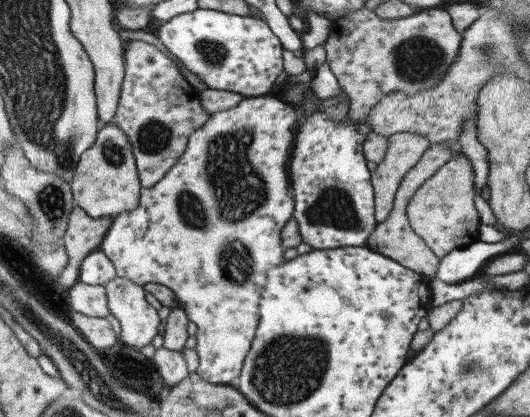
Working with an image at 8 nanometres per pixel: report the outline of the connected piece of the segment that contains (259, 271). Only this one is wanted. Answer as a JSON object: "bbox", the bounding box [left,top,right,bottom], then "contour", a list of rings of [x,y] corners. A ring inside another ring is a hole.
{"bbox":[99,95,298,385],"contour":[[[267,95],[244,97],[233,108],[223,112],[215,112],[199,128],[188,137],[185,151],[177,162],[149,188],[140,188],[140,198],[134,209],[116,214],[101,239],[99,250],[111,261],[117,277],[125,278],[137,285],[149,282],[161,284],[173,292],[179,308],[186,312],[186,317],[196,326],[196,343],[194,351],[198,356],[196,373],[216,385],[233,385],[238,378],[243,360],[250,349],[254,334],[225,334],[225,330],[207,330],[207,318],[201,314],[201,292],[199,292],[199,264],[201,264],[201,246],[191,246],[187,250],[185,232],[223,232],[217,244],[219,258],[225,262],[223,268],[227,278],[231,280],[233,288],[243,292],[255,290],[261,294],[261,286],[265,286],[265,270],[283,261],[284,251],[281,246],[280,230],[292,217],[294,207],[293,197],[288,179],[288,160],[293,148],[295,120],[298,120],[295,110],[279,97]],[[257,176],[261,186],[261,198],[257,198]],[[239,242],[245,250],[221,250],[221,244]]]}

